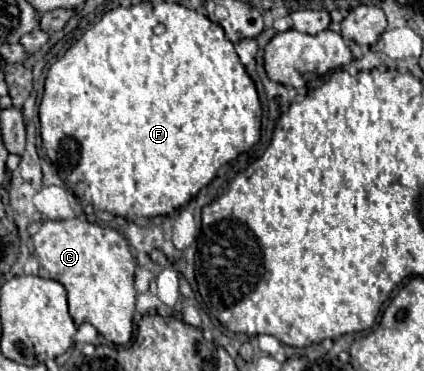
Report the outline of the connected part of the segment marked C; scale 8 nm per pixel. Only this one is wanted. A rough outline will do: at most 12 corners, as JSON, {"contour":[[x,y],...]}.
{"contour":[[44,220],[40,276],[72,320],[122,346],[134,326],[136,258],[114,228]]}

